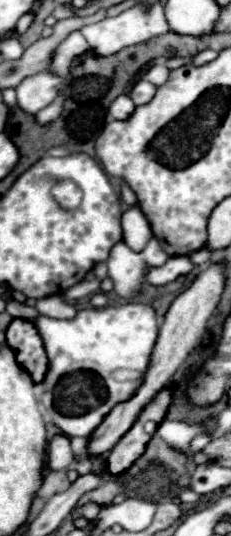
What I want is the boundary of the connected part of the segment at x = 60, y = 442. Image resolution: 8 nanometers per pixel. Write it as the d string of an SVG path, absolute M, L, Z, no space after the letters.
M65 434L53 436L47 448L47 456L49 456L51 470L67 470L69 464L73 464L73 450L69 438Z

